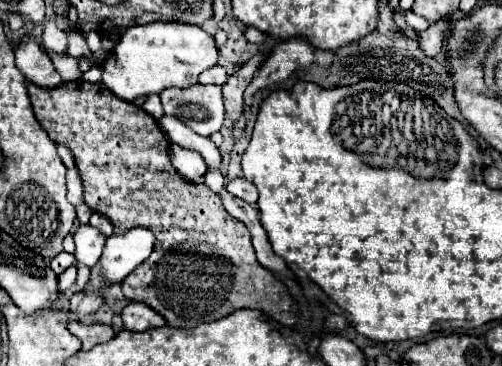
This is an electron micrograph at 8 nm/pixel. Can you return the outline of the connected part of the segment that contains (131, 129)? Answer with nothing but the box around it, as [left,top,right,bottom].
[27,80,297,328]

